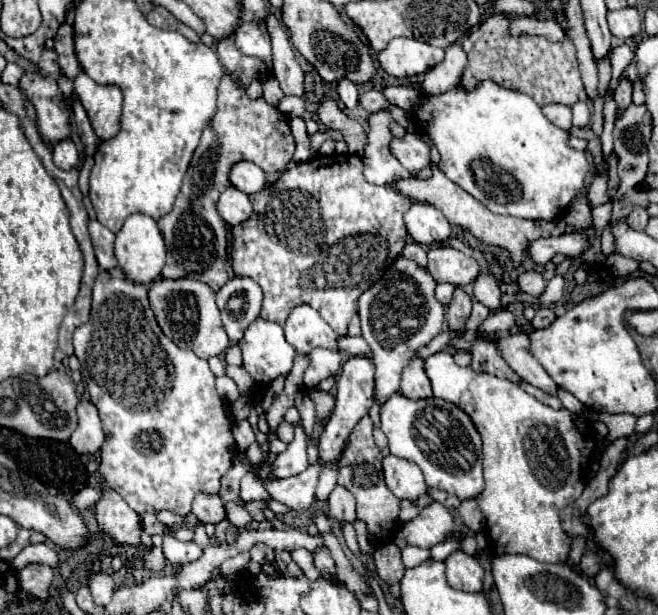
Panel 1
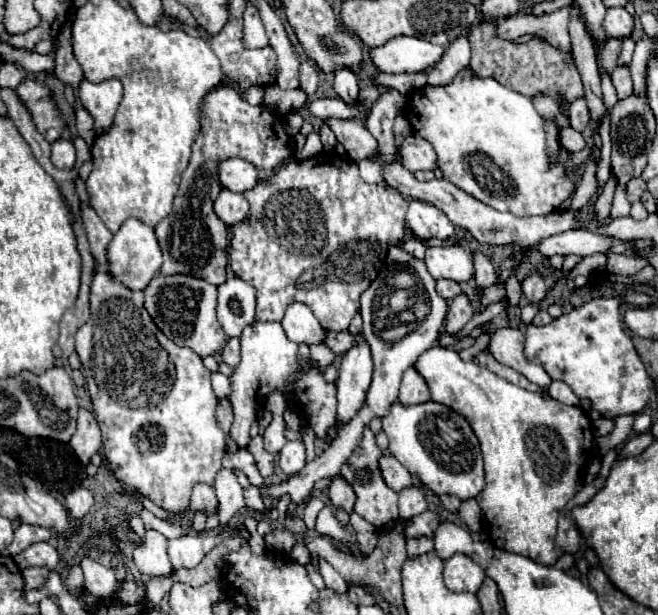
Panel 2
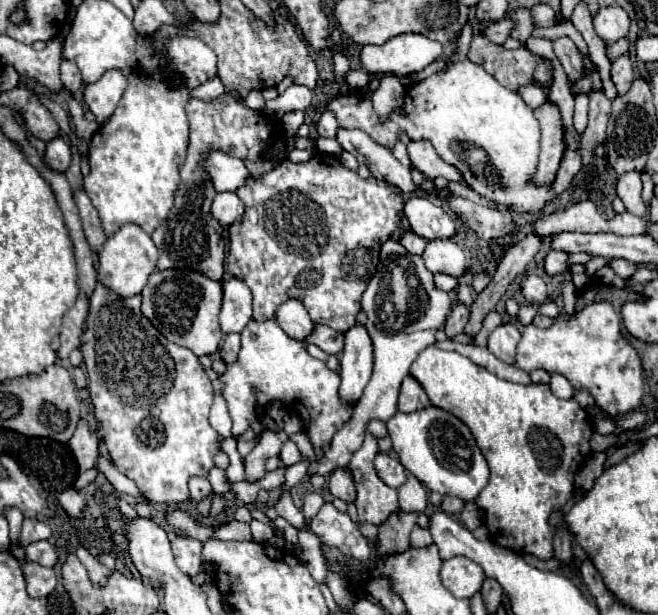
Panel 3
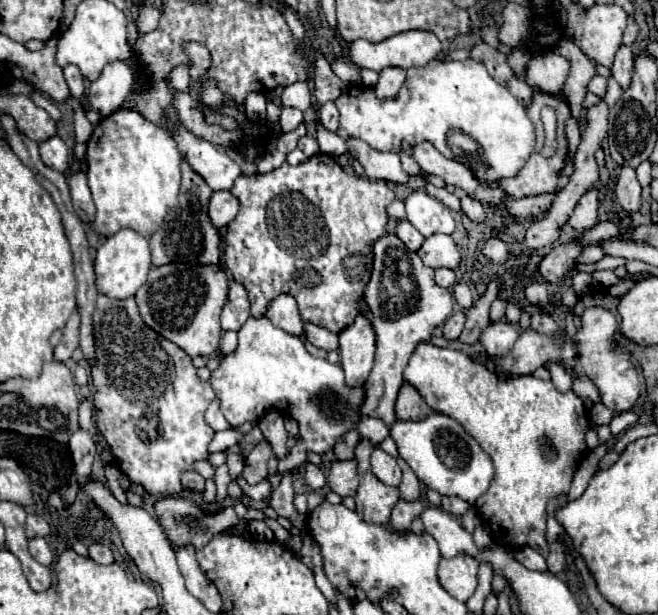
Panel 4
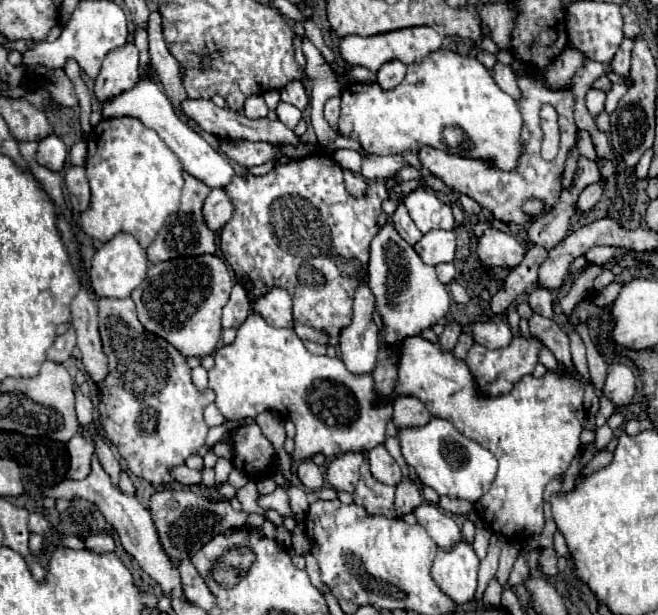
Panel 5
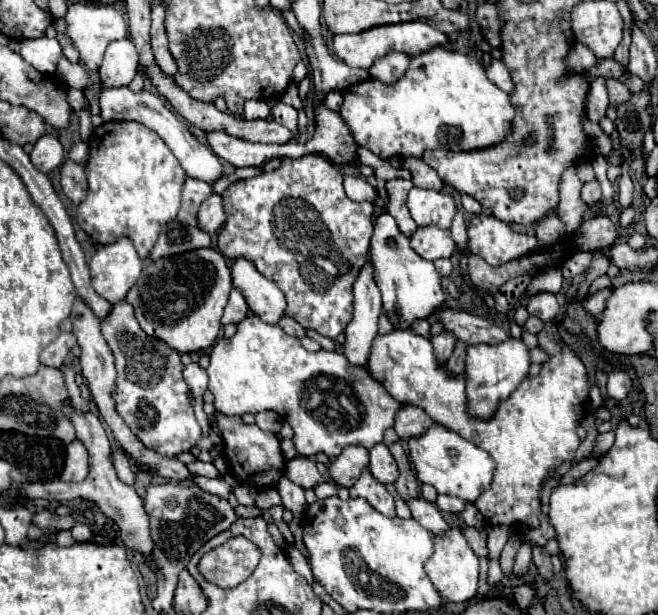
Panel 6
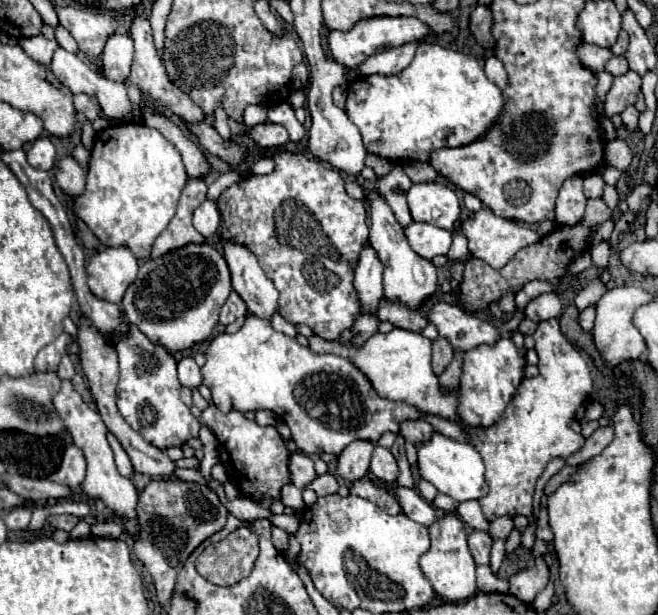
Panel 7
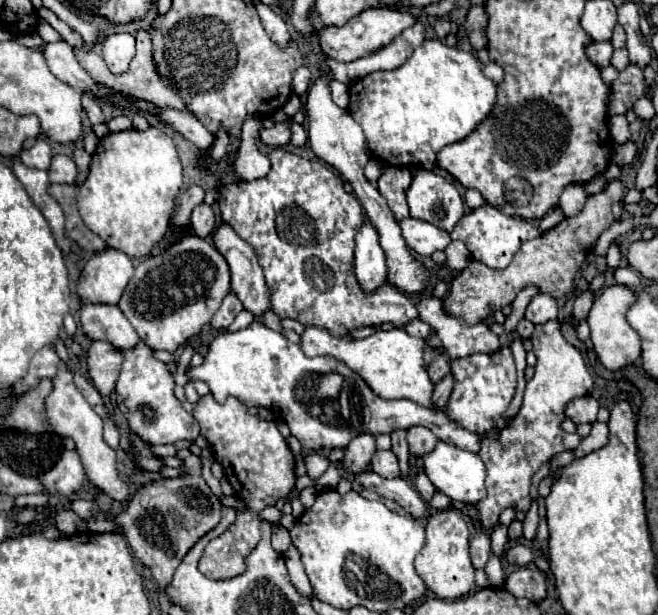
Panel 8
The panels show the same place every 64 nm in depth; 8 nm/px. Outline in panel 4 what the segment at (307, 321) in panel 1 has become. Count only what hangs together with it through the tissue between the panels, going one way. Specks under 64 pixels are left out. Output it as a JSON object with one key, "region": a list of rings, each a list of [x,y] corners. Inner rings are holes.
{"region":[[[278,296],[270,304],[266,316],[272,320],[272,324],[276,324],[278,328],[286,330],[292,336],[302,336],[304,334],[306,322],[302,320],[298,304],[296,304],[296,300],[292,296]]]}

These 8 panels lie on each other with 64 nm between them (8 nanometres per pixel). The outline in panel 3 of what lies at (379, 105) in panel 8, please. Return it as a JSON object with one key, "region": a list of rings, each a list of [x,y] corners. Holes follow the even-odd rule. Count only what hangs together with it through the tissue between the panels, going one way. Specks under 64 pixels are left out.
{"region":[[[470,60],[452,64],[448,70],[408,86],[402,108],[386,122],[378,122],[372,102],[358,92],[336,96],[316,110],[320,114],[332,110],[340,126],[360,128],[388,148],[394,146],[400,130],[406,130],[412,140],[430,140],[438,156],[460,170],[468,188],[486,200],[506,206],[510,212],[538,214],[558,198],[552,184],[536,184],[532,180],[540,158],[540,124],[534,110],[518,92],[504,88]]]}

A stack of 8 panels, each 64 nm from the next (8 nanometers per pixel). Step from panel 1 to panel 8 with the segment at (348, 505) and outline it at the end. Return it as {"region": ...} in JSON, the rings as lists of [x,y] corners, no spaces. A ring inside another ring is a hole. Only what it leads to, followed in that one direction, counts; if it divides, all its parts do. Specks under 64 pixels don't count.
{"region":[[[372,434],[356,436],[346,446],[346,452],[344,452],[344,458],[342,458],[342,470],[348,476],[364,472],[368,468],[370,460],[372,460],[374,452],[376,452],[376,446],[374,446],[374,436]]]}

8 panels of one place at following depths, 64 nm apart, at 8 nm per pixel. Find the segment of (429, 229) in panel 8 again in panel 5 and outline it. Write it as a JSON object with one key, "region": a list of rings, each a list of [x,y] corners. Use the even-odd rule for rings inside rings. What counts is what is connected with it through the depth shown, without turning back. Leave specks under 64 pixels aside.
{"region":[[[432,230],[422,236],[422,240],[414,246],[414,250],[424,260],[424,264],[430,266],[454,262],[456,236],[454,232],[446,232],[446,230]]]}

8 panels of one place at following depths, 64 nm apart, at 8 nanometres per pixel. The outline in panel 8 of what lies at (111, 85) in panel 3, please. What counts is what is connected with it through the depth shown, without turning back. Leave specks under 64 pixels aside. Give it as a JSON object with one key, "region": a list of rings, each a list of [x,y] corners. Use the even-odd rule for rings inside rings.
{"region":[[[112,34],[102,44],[102,58],[112,74],[122,74],[128,70],[134,58],[134,36],[132,34]]]}

